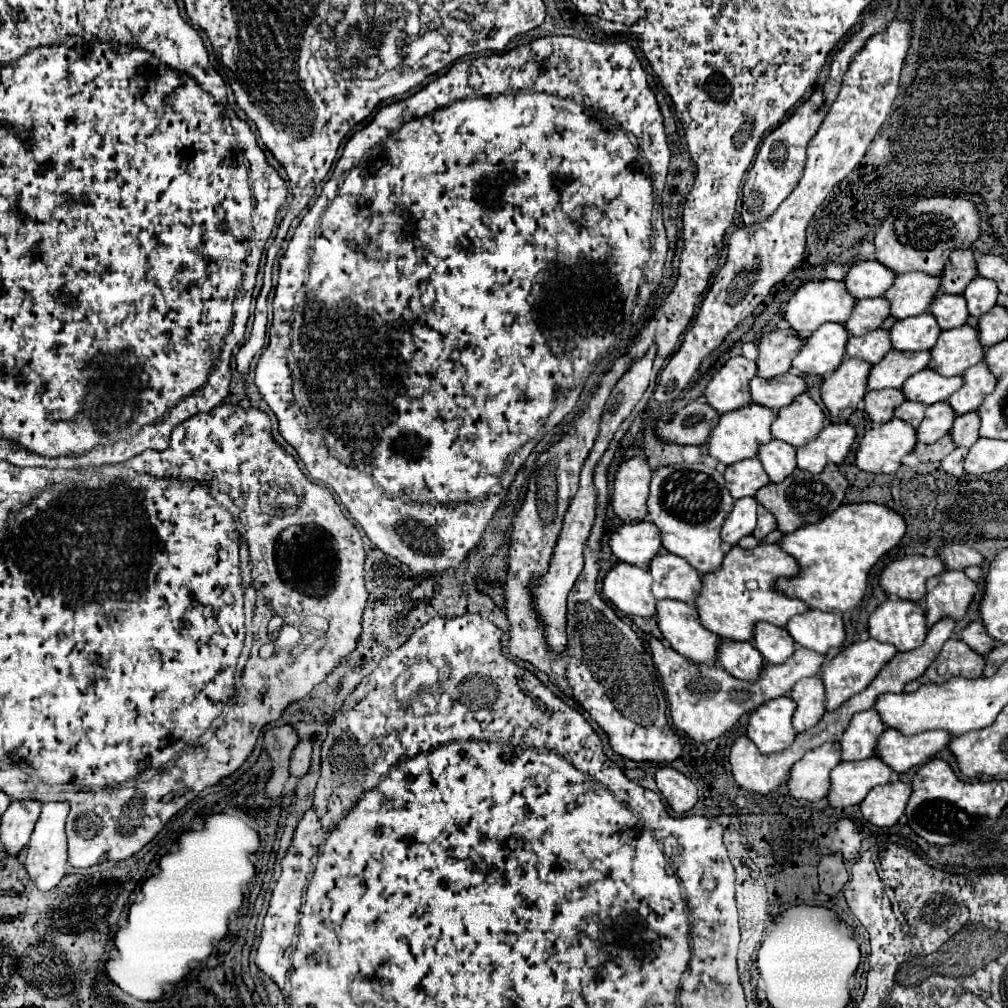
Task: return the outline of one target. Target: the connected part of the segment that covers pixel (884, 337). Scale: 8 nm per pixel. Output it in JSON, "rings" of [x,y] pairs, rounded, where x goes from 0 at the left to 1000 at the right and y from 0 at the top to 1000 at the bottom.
{"rings":[[[866,327],[858,333],[850,333],[850,335],[842,335],[838,349],[844,355],[854,355],[862,361],[870,361],[874,357],[874,353],[878,353],[884,347],[884,337],[882,331],[878,327]]]}

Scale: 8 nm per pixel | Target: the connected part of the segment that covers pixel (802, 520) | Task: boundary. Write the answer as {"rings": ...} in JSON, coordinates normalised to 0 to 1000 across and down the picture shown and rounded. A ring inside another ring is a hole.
{"rings":[[[820,460],[814,470],[803,470],[799,466],[791,466],[787,468],[787,472],[781,472],[773,480],[763,478],[761,482],[751,486],[749,496],[771,514],[771,526],[783,530],[799,520],[807,520],[822,512],[828,504],[834,502],[838,486],[840,486],[840,474],[832,466],[832,462]]]}

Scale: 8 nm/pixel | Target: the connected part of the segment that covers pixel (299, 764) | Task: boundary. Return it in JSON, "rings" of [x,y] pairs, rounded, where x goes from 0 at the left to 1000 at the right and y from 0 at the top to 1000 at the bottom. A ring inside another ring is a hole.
{"rings":[[[299,734],[299,736],[293,740],[293,744],[291,744],[291,748],[289,748],[289,756],[287,756],[287,766],[289,766],[289,770],[301,772],[301,770],[305,768],[307,756],[309,756],[309,744],[311,744],[311,740],[309,740],[307,734]]]}

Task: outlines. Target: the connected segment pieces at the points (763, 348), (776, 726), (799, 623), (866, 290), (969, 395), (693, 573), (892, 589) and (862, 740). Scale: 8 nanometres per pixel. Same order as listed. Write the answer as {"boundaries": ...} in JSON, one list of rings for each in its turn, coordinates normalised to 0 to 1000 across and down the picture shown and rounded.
{"boundaries":[[[[787,325],[759,329],[753,337],[751,373],[769,375],[773,371],[779,371],[797,341],[799,337],[787,329]]],[[[783,690],[767,692],[755,698],[741,714],[741,730],[753,742],[755,748],[767,748],[783,742],[789,734],[785,710],[789,696]]],[[[801,605],[793,611],[787,611],[779,625],[785,633],[797,643],[809,645],[813,649],[820,649],[824,643],[834,643],[838,635],[838,623],[834,609]]],[[[870,258],[846,262],[836,276],[840,290],[844,290],[846,296],[850,298],[876,294],[880,286],[886,282],[886,278],[888,278],[888,272]]],[[[975,359],[967,361],[965,365],[959,365],[959,369],[955,369],[955,377],[957,383],[953,383],[945,393],[941,393],[941,403],[949,411],[969,407],[975,395],[981,393],[989,381],[987,373],[981,371],[981,365]]],[[[654,548],[644,558],[644,567],[648,571],[648,591],[652,595],[664,593],[688,599],[695,583],[695,571],[682,556],[666,548]]],[[[898,552],[882,562],[872,571],[872,581],[880,591],[914,597],[918,591],[918,577],[924,571],[938,567],[938,562],[930,552]]],[[[858,704],[846,708],[842,720],[838,722],[832,740],[834,740],[834,754],[858,754],[864,752],[868,746],[870,732],[878,724],[872,708],[868,704]]]]}

